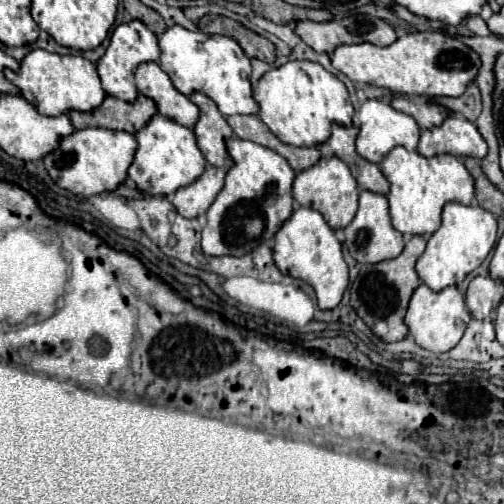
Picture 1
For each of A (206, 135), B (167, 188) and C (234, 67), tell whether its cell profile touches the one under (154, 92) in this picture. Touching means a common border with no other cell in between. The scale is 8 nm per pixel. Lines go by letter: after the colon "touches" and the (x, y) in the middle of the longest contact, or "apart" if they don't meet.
A: touches (197, 110)
B: touches (175, 121)
C: touches (170, 80)

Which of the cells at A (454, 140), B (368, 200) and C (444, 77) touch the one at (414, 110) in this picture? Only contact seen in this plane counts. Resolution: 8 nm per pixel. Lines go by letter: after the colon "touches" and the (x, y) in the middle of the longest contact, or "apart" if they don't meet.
A: touches (437, 125)
B: apart
C: touches (412, 96)

